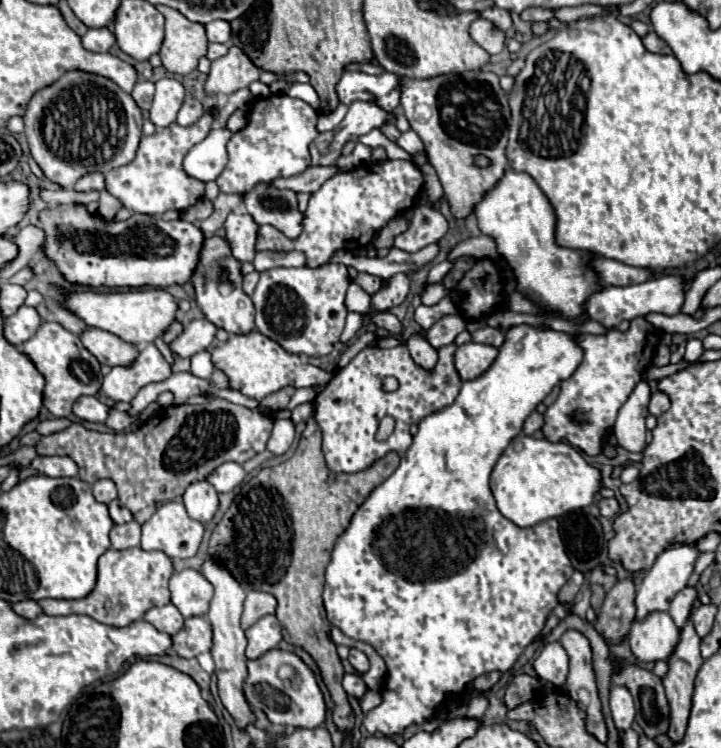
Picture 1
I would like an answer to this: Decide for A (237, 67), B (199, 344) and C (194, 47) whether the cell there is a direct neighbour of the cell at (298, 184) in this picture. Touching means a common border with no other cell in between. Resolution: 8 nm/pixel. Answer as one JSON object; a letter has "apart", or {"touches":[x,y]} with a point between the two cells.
{"A":"apart","B":"apart","C":"apart"}

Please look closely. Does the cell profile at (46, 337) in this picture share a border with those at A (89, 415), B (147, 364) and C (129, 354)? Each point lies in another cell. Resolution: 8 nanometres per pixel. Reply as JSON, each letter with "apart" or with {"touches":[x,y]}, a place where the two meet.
{"A":{"touches":[77,399]},"B":{"touches":[101,385]},"C":{"touches":[89,350]}}

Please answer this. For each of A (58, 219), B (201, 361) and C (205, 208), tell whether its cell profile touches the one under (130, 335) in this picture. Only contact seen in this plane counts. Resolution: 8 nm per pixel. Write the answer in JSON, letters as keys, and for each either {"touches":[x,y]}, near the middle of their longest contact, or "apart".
{"A":{"touches":[146,287]},"B":"apart","C":"apart"}

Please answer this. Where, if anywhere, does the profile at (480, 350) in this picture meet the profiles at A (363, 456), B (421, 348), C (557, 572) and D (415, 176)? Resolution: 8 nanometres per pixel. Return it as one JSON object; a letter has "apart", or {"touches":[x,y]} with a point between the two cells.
{"A":{"touches":[455,366]},"B":"apart","C":{"touches":[486,369]},"D":"apart"}

